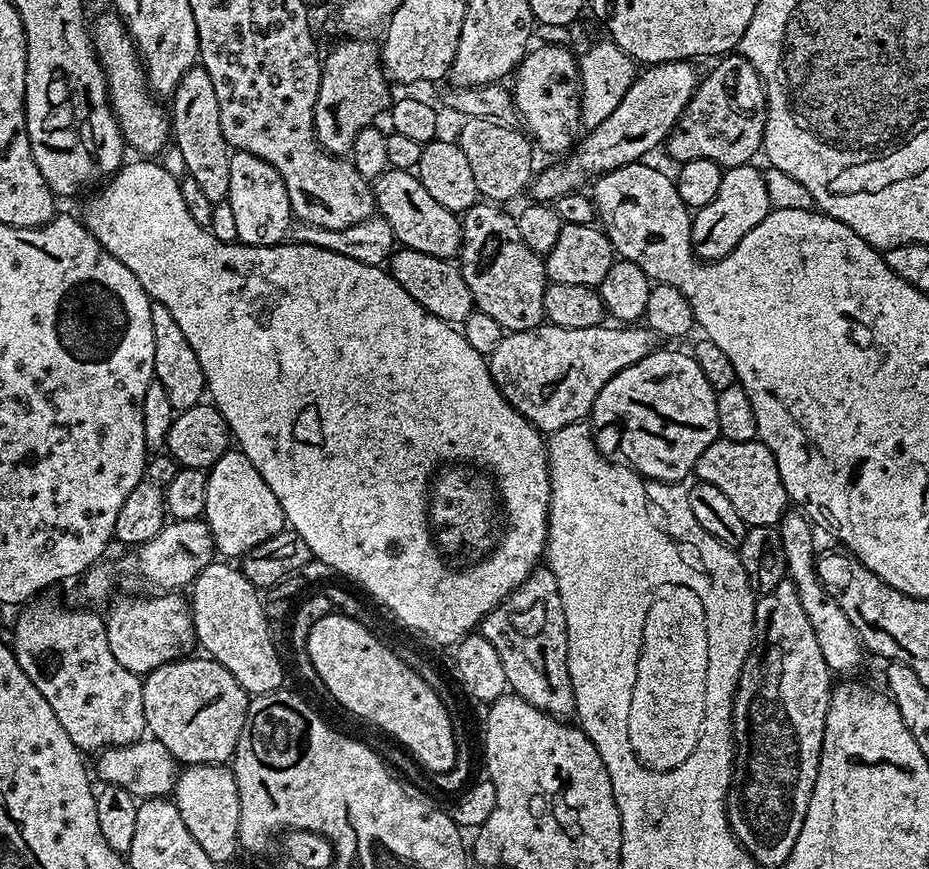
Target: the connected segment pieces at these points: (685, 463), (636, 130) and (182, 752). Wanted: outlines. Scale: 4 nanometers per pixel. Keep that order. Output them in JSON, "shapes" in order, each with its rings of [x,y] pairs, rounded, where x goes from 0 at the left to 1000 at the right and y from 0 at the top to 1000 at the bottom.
{"shapes":[[[[705,403],[689,417],[668,426],[644,453],[640,479],[646,488],[667,488],[667,516],[673,525],[671,528],[696,552],[740,554],[751,527],[756,527],[756,518],[760,518],[760,513],[764,513],[775,502],[771,451],[764,440],[760,440],[751,417],[740,404]]],[[[718,69],[716,74],[694,77],[674,104],[663,129],[657,131],[643,147],[636,148],[632,153],[633,158],[630,155],[610,178],[600,183],[603,184],[600,189],[576,199],[571,212],[572,229],[577,232],[596,232],[602,226],[625,220],[633,206],[636,208],[651,198],[692,185],[696,175],[704,174],[709,166],[712,169],[731,144],[732,133],[749,107],[749,76],[740,69]]],[[[207,758],[183,759],[154,779],[157,842],[174,854],[195,880],[244,880],[254,868],[254,855],[263,839],[269,797],[234,759]]]]}

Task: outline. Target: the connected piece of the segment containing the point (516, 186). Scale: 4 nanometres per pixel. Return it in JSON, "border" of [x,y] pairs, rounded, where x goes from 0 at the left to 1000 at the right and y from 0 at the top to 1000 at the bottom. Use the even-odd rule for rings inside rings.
{"border":[[[504,136],[498,142],[493,165],[497,177],[502,177],[502,186],[506,186],[506,197],[510,200],[513,222],[522,231],[543,232],[538,230],[551,230],[563,216],[565,220],[575,203],[574,167],[569,158],[563,151],[554,152],[554,146],[533,143],[526,138]]]}

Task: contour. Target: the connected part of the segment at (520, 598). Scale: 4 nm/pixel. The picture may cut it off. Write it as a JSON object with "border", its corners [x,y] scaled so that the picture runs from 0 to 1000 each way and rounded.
{"border":[[[590,652],[574,654],[568,664],[548,686],[543,687],[532,702],[523,705],[521,712],[517,715],[515,727],[516,731],[523,733],[527,743],[532,743],[532,748],[536,748],[536,757],[540,757],[540,771],[545,771],[547,791],[554,800],[571,808],[571,812],[600,826],[611,826],[619,820],[620,809],[611,774],[609,707],[605,688],[601,684],[601,670]]]}

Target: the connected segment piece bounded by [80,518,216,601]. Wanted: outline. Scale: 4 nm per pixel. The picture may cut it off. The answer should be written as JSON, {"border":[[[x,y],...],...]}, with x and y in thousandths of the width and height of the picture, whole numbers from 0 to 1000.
{"border":[[[217,596],[182,600],[166,619],[135,635],[138,636],[123,649],[105,647],[90,659],[86,667],[86,679],[93,689],[115,692],[116,684],[126,673],[131,677],[130,680],[140,684],[151,684],[155,680],[177,684],[192,681],[196,675],[203,675],[221,651],[229,648],[233,640],[229,617]]]}

